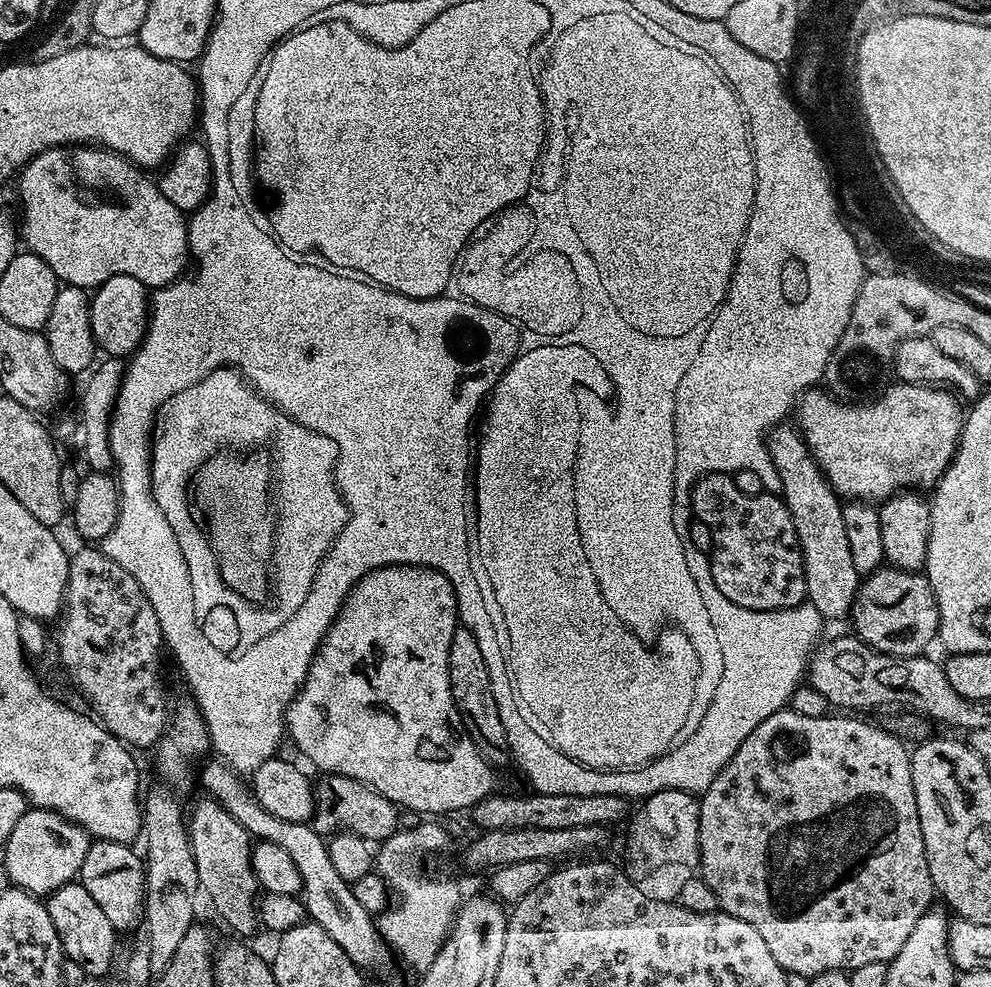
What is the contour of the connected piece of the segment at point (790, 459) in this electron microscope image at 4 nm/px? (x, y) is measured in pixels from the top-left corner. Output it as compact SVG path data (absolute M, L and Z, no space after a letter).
M788 422L777 424L769 432L766 443L775 479L780 479L779 495L790 510L790 518L794 518L794 530L798 530L806 570L807 603L812 604L825 621L845 619L851 613L862 577L858 570L854 570L854 562L850 558L846 525L842 522L844 504L812 457L803 436L790 425Z

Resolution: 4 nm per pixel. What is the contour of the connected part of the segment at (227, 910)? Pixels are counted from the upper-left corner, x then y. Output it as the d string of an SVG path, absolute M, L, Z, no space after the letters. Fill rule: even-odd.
M203 798L196 805L191 805L190 811L186 816L186 827L188 837L190 838L190 850L194 854L194 866L198 866L198 878L200 879L200 888L208 895L210 903L216 907L216 912L233 928L236 932L248 936L255 928L258 928L258 885L256 875L252 869L252 846L253 837L230 814L222 805L211 798Z

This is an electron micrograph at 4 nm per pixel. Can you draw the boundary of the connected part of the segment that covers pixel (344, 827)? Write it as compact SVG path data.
M321 775L315 781L316 805L310 821L312 828L325 838L337 832L353 832L369 842L383 842L389 840L401 827L401 809L369 784L358 782L354 778L345 776Z

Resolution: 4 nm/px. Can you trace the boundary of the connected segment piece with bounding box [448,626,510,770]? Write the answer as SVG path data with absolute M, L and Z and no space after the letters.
M458 626L454 630L454 638L450 638L448 669L450 694L454 698L454 706L462 718L465 730L486 763L492 765L493 769L500 770L500 767L510 760L506 726L502 726L502 714L498 714L498 702L494 698L486 658L482 658L482 649L469 628Z

